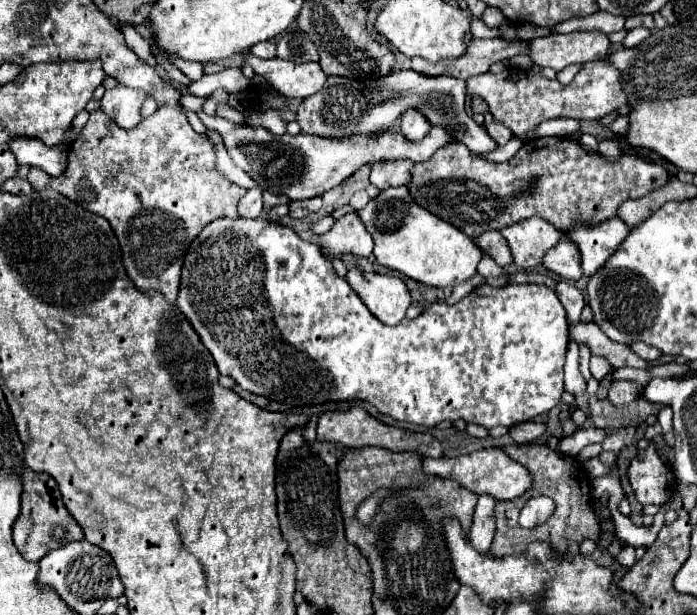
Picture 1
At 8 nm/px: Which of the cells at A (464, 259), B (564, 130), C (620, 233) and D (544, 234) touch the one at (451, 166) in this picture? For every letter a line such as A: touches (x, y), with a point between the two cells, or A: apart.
A: touches (435, 215)
B: touches (551, 135)
C: touches (590, 224)
D: touches (532, 216)

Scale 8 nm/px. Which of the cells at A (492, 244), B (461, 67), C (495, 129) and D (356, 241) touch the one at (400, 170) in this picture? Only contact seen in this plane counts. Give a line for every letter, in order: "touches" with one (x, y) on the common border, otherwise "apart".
A: apart
B: apart
C: apart
D: apart

